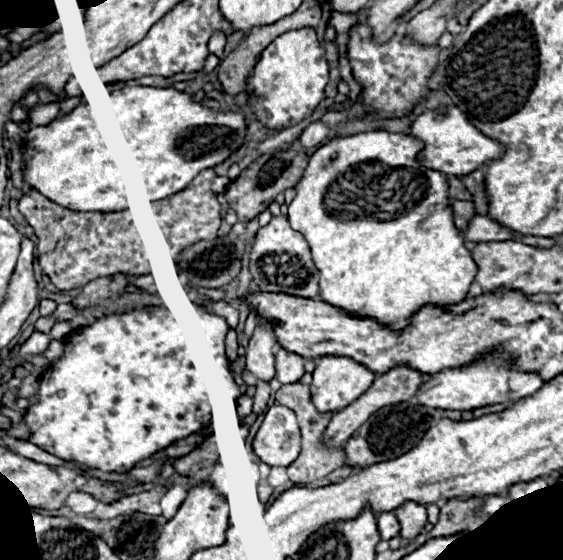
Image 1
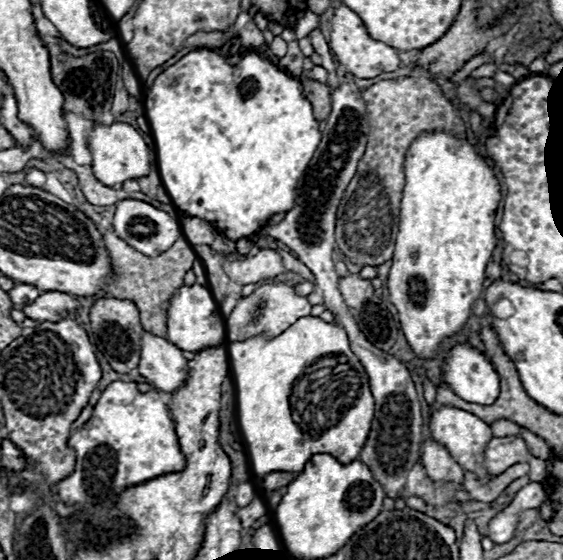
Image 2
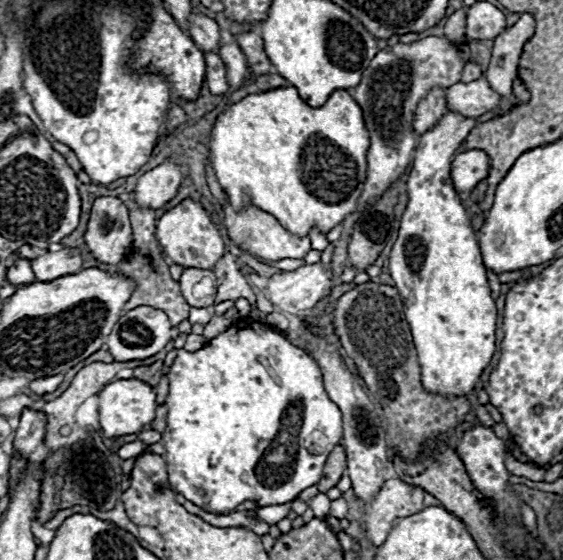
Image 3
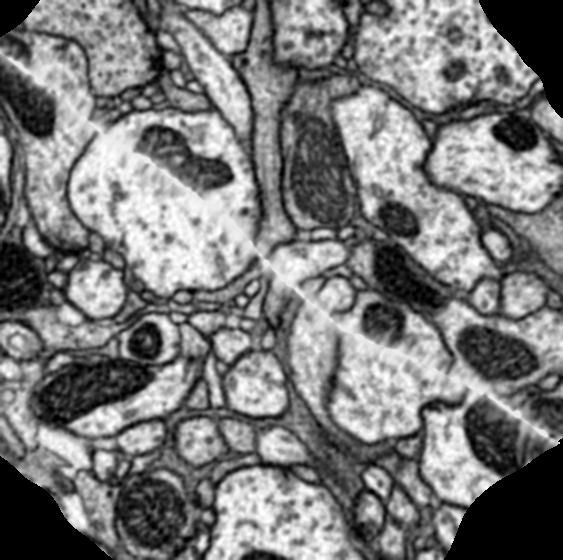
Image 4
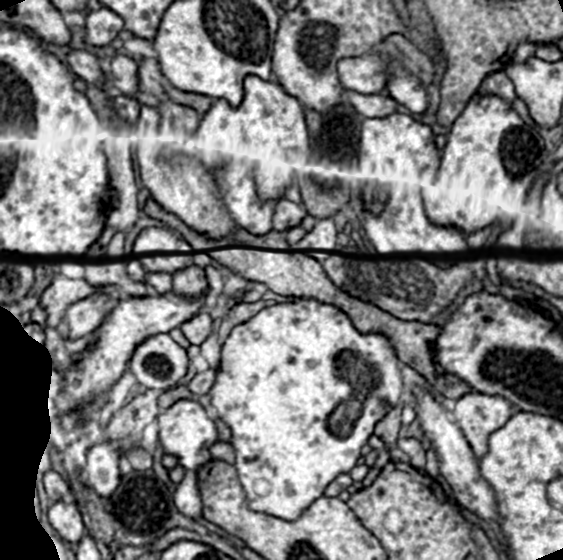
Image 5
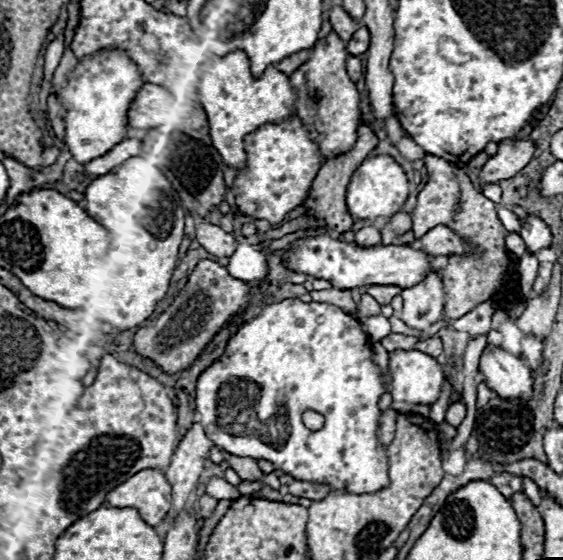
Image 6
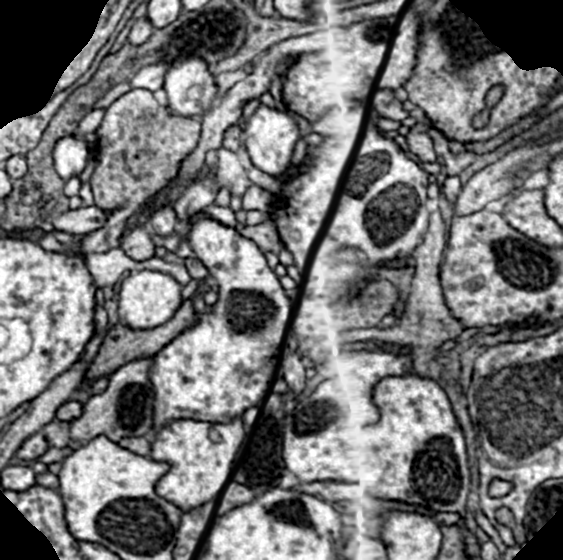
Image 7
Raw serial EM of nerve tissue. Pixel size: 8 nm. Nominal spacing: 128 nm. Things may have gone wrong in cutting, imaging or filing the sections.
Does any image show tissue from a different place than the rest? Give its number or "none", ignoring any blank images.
none

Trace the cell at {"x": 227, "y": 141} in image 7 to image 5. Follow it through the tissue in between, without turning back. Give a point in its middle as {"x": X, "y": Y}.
{"x": 167, "y": 400}

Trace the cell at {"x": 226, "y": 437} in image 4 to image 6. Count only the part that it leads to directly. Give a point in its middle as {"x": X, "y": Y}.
{"x": 411, "y": 151}

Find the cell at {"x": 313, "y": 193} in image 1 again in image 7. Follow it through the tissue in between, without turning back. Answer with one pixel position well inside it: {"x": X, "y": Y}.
{"x": 198, "y": 453}

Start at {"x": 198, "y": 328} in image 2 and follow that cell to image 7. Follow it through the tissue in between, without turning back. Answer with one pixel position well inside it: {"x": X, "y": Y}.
{"x": 147, "y": 298}

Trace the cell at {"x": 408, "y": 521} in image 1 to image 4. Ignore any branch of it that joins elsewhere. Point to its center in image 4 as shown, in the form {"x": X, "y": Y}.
{"x": 146, "y": 436}

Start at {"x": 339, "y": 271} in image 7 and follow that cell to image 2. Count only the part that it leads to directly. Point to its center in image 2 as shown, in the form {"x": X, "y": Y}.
{"x": 225, "y": 141}

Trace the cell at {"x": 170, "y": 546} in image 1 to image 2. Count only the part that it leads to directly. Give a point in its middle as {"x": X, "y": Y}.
{"x": 118, "y": 153}

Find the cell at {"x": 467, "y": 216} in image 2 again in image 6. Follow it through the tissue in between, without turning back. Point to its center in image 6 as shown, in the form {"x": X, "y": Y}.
{"x": 145, "y": 223}

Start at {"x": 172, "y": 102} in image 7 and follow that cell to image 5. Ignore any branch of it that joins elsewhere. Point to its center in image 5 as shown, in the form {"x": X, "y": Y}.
{"x": 101, "y": 473}

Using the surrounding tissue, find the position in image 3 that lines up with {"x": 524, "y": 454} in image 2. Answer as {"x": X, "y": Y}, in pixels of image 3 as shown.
{"x": 517, "y": 91}

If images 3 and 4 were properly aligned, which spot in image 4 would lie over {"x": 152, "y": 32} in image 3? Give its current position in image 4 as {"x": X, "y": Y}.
{"x": 353, "y": 555}

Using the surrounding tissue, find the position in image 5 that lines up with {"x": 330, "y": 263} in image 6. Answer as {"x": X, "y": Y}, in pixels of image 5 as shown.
{"x": 226, "y": 279}

